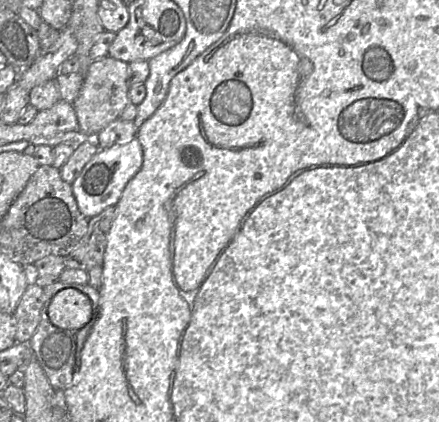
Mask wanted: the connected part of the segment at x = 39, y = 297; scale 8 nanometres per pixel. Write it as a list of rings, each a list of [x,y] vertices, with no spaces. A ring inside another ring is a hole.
[[[39,283],[28,285],[14,313],[17,343],[29,343],[40,322],[43,304],[43,286]]]

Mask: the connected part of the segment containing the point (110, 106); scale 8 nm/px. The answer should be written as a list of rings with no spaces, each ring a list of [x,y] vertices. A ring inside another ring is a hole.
[[[109,57],[92,60],[84,73],[77,97],[72,102],[79,124],[80,139],[94,139],[108,124],[119,118],[129,101],[128,63]]]

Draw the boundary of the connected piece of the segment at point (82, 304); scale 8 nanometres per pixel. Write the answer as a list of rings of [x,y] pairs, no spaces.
[[[74,288],[60,290],[52,299],[48,316],[53,325],[63,330],[78,331],[93,318],[90,298]]]

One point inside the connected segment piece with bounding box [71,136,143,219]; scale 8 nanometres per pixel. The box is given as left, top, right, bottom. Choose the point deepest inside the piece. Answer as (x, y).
(100, 184)

